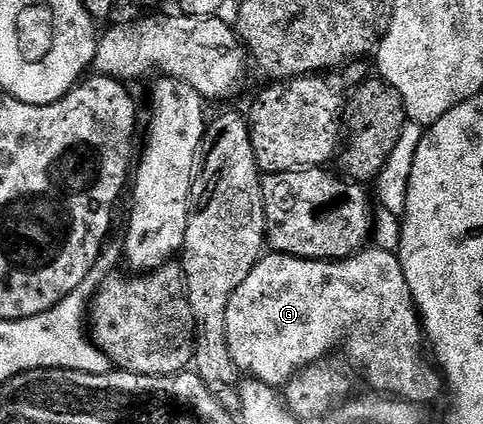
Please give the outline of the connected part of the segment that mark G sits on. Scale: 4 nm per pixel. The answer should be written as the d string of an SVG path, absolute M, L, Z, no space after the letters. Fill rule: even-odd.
M365 248L337 262L268 252L254 264L250 276L242 280L238 292L227 303L226 340L230 356L237 371L244 373L245 370L257 382L273 388L283 387L308 366L325 361L331 350L344 346L349 360L364 370L373 391L417 404L434 402L445 393L441 371L426 353L426 339L410 284L406 284L399 257L391 250Z

